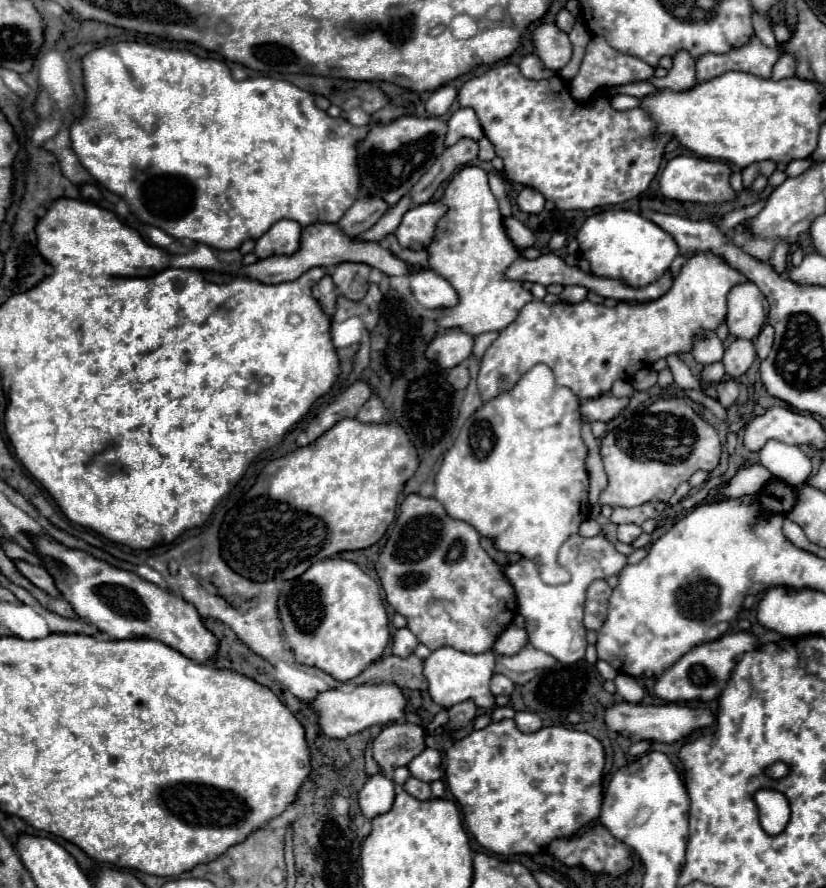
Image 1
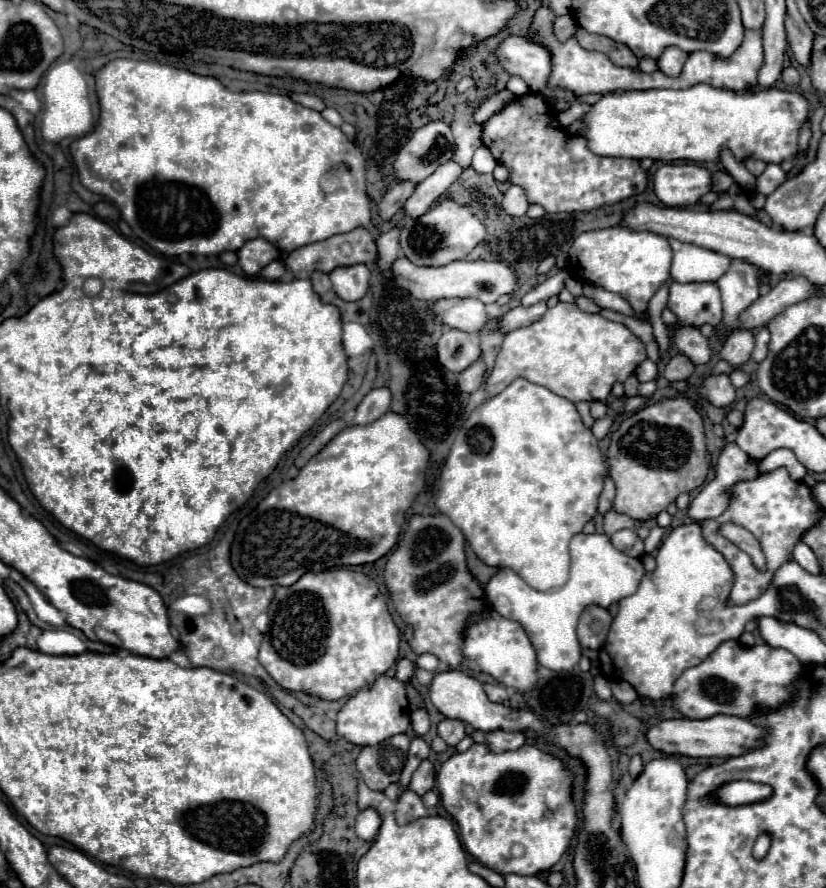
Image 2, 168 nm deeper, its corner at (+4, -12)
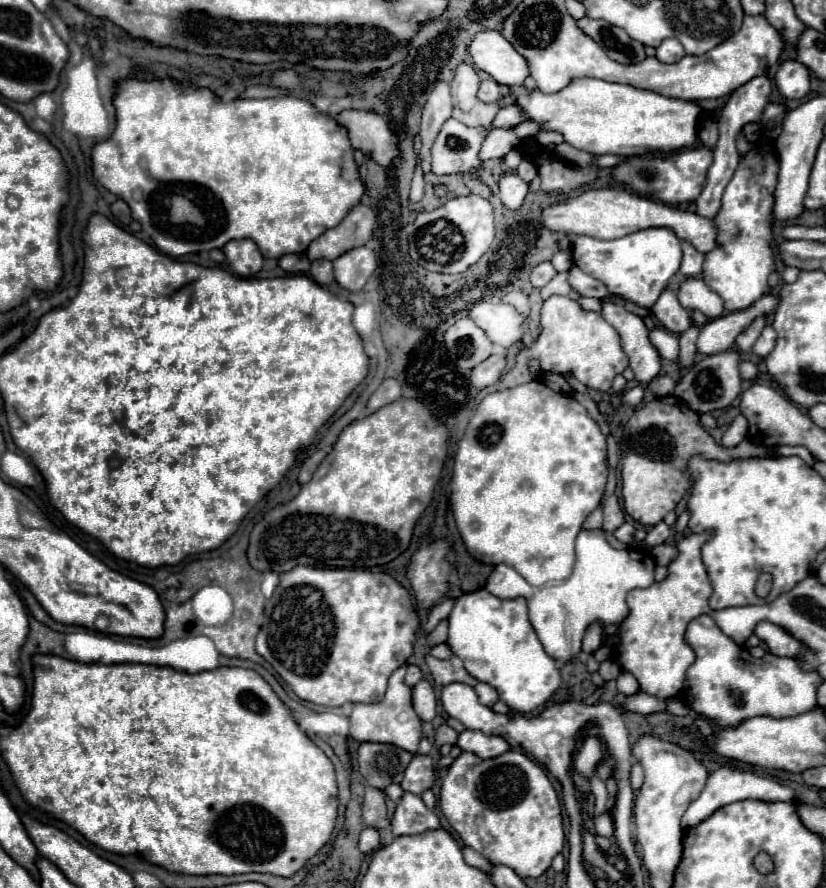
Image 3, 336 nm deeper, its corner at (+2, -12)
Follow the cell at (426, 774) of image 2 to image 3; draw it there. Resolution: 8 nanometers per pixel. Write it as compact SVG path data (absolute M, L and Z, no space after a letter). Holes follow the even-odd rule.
M415 754L411 764L405 770L405 776L401 780L401 788L411 794L423 794L425 790L431 788L435 778L435 768L431 756Z

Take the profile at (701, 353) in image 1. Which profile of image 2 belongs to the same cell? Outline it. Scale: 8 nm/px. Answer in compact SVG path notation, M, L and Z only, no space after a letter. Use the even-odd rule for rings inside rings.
M679 328L675 330L673 342L677 348L695 364L703 366L711 360L711 346L709 340L697 328Z

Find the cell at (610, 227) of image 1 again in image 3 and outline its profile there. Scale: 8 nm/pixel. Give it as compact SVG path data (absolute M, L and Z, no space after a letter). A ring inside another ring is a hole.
M647 228L615 240L597 240L591 236L571 238L573 262L589 276L601 280L611 294L651 308L667 282L681 266L681 240L671 228Z

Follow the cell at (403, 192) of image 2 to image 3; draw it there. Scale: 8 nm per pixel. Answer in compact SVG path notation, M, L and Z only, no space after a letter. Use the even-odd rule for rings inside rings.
M445 80L437 82L433 88L431 96L425 102L423 108L423 120L421 120L421 138L423 138L423 148L421 148L421 162L423 162L423 172L431 170L431 146L441 130L441 126L451 118L451 94L449 94L449 84Z

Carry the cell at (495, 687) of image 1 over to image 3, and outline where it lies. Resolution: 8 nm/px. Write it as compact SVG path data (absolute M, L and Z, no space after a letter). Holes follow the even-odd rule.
M479 682L479 684L475 686L475 692L477 692L477 696L479 696L479 702L481 702L481 704L485 704L485 706L493 706L493 704L499 700L499 696L497 696L495 688L491 688L489 684Z

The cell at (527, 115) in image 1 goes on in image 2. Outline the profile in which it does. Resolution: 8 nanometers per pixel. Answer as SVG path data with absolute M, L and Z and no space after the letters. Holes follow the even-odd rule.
M529 92L513 98L489 120L483 122L481 140L495 160L509 170L509 184L521 186L531 204L541 204L549 214L589 212L607 204L617 204L647 188L647 172L639 160L597 156L589 150L585 136L567 134L553 126L555 110L551 102Z

